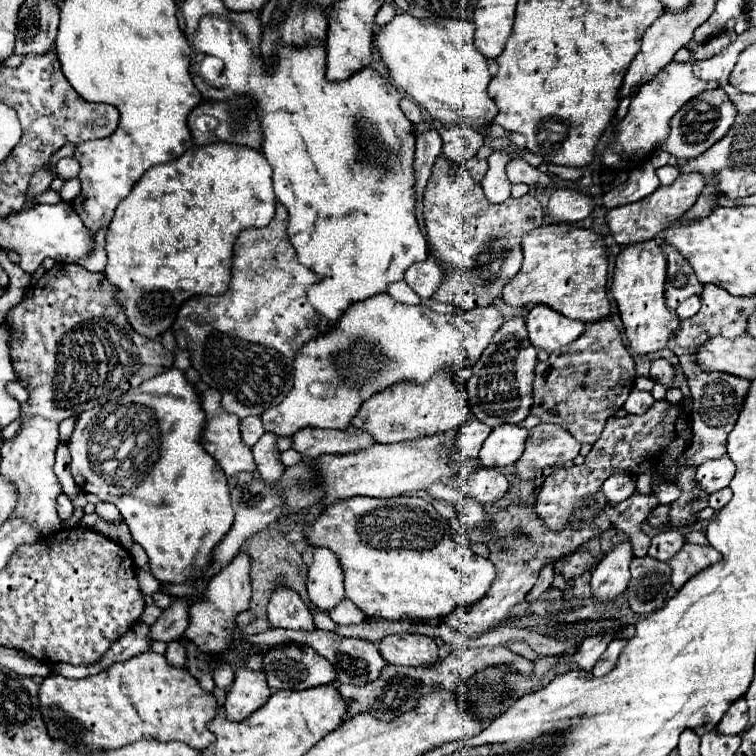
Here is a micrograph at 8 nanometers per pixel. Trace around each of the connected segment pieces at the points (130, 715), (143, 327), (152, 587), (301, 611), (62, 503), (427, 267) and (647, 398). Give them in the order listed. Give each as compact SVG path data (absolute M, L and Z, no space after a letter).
M143 652L125 662L115 662L95 676L71 680L59 674L47 676L39 686L39 708L51 738L61 738L75 746L79 752L105 752L117 750L137 740L179 740L193 748L207 748L215 736L207 724L217 716L217 698L201 688L199 680L193 678L185 668L171 666L163 654Z
M215 142L215 144L207 144L207 146L195 146L195 148L187 150L183 156L175 158L173 162L151 166L141 176L141 180L133 186L131 194L125 200L119 202L119 206L115 210L115 216L109 224L107 244L105 244L105 250L107 250L107 256L109 256L105 276L111 280L111 284L115 284L119 288L121 304L125 304L125 314L129 316L129 322L133 324L133 328L137 328L137 332L141 332L143 336L163 334L167 328L171 328L171 324L175 320L175 314L177 314L183 300L187 300L193 294L221 294L221 292L225 292L227 284L231 282L233 246L235 246L235 240L237 240L239 232L245 230L245 228L251 228L251 226L255 226L255 228L267 226L275 216L275 202L277 200L275 200L273 186L271 186L269 162L265 160L265 156L261 152L257 152L253 148L243 148L243 146L237 146L237 144L231 144L231 142Z
M138 570L136 578L144 595L153 596L160 587L160 582L148 570Z
M287 586L273 588L269 596L267 616L271 626L279 628L293 628L293 630L313 630L311 610L301 600L299 592Z
M61 494L61 496L57 498L57 514L59 514L59 518L61 518L63 522L67 522L67 520L73 516L73 510L75 510L75 506L73 506L73 502L69 500L69 496L67 496L67 494Z
M433 254L425 262L415 262L407 268L403 278L413 292L417 292L421 298L431 298L431 294L441 284L441 268L437 268L437 262Z
M631 390L627 402L625 402L625 410L629 414L641 414L649 408L649 404L653 404L653 396L651 392L641 392L641 390Z

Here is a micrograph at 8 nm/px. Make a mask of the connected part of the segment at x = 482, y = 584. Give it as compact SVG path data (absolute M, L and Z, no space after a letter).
M395 496L395 498L353 498L333 504L325 516L307 528L307 540L313 546L331 548L345 574L345 596L355 602L369 618L387 620L439 620L449 616L461 606L475 604L485 596L495 580L495 564L489 558L473 554L467 546L455 542L449 520L439 516L431 502L421 496Z

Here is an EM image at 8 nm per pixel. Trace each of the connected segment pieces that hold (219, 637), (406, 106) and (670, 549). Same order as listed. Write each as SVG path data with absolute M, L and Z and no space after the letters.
M239 552L229 566L225 566L217 576L211 578L209 586L203 592L203 598L193 602L189 608L189 628L185 630L183 638L191 640L197 644L197 648L201 652L207 654L217 654L223 652L233 636L233 628L235 628L235 614L245 612L249 608L249 598L251 598L251 584L249 584L249 554L247 552Z
M403 98L403 100L399 102L399 106L401 106L403 114L405 114L409 120L417 120L417 118L421 118L421 110L419 110L419 106L417 106L413 100Z
M668 529L667 532L659 532L651 538L649 556L661 562L667 562L673 554L677 554L685 544L685 536L680 531Z

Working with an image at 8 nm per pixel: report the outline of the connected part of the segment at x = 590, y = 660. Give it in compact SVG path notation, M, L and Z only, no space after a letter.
M589 636L581 642L581 646L573 652L573 660L581 670L593 670L595 662L605 652L607 644L613 640L613 636Z

